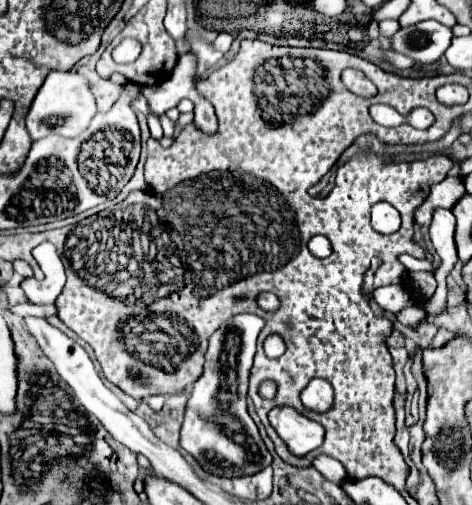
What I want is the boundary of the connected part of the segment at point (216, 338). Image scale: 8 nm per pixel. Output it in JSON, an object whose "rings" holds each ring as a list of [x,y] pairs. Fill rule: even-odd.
{"rings":[[[238,314],[228,318],[228,322],[224,322],[210,336],[204,372],[194,382],[194,390],[186,406],[184,424],[180,430],[180,446],[192,454],[206,472],[222,478],[258,474],[272,464],[272,456],[246,408],[248,374],[252,368],[256,338],[262,326],[262,318]]]}

